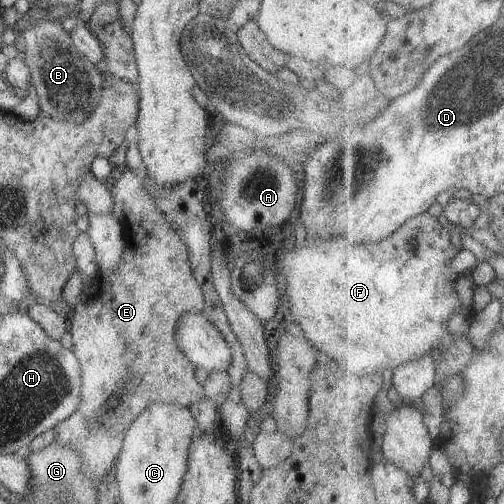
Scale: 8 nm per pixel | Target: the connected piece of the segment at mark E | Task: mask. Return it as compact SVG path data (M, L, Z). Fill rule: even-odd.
M125 166L120 178L113 184L110 190L111 216L125 228L125 247L120 265L114 273L97 274L89 282L82 283L67 325L71 334L71 348L80 365L79 404L66 420L55 424L52 429L55 434L53 442L67 444L79 452L81 474L87 481L100 481L113 468L125 432L150 402L188 408L204 396L202 384L195 380L196 367L178 350L173 338L179 315L202 314L202 292L193 278L185 245L147 194L144 176L143 170Z

